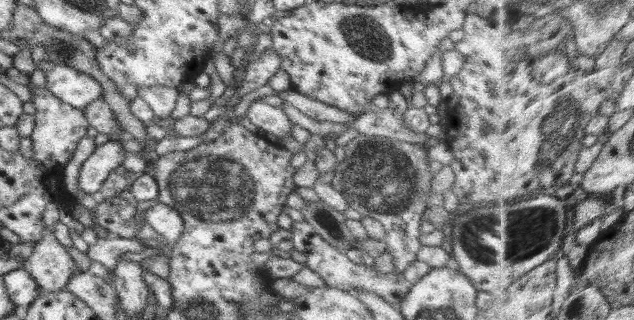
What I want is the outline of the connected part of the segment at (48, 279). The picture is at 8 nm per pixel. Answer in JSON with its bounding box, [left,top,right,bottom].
[22,223,77,291]

